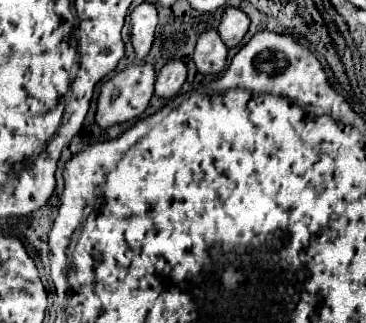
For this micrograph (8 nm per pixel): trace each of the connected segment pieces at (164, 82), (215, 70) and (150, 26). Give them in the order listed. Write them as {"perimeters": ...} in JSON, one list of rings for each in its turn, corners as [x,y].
{"perimeters":[[[[170,59],[156,77],[156,95],[162,99],[172,99],[184,85],[188,67],[182,59]]],[[[208,29],[200,35],[194,51],[194,63],[204,75],[220,75],[226,67],[228,47],[220,39],[216,29]]],[[[140,3],[130,13],[130,19],[132,19],[132,45],[136,51],[136,59],[144,61],[154,41],[154,31],[158,25],[158,11],[154,3]]]]}

